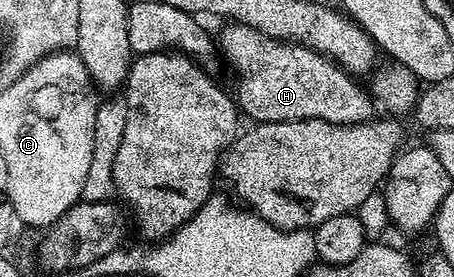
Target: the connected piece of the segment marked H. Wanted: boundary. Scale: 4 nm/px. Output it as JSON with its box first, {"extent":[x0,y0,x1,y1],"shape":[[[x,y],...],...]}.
{"extent":[220,24,376,125],"shape":[[[227,24],[227,29],[220,37],[220,53],[226,56],[228,64],[234,68],[234,77],[238,80],[236,104],[243,114],[246,113],[254,123],[263,121],[303,121],[304,119],[320,119],[337,125],[359,125],[375,116],[376,102],[365,88],[362,89],[357,80],[351,78],[341,67],[334,64],[329,57],[323,57],[314,49],[306,49],[297,43],[276,41],[273,37],[265,37],[247,25]]]}

